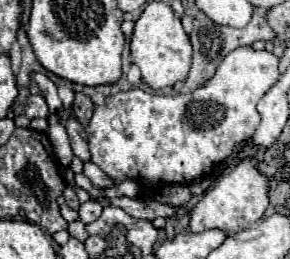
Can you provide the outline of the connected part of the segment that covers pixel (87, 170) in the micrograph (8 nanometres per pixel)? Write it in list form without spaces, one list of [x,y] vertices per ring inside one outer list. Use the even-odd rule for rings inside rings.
[[[94,162],[84,164],[84,174],[92,180],[92,184],[96,184],[100,188],[112,188],[114,186],[114,180],[110,176],[106,176]]]

